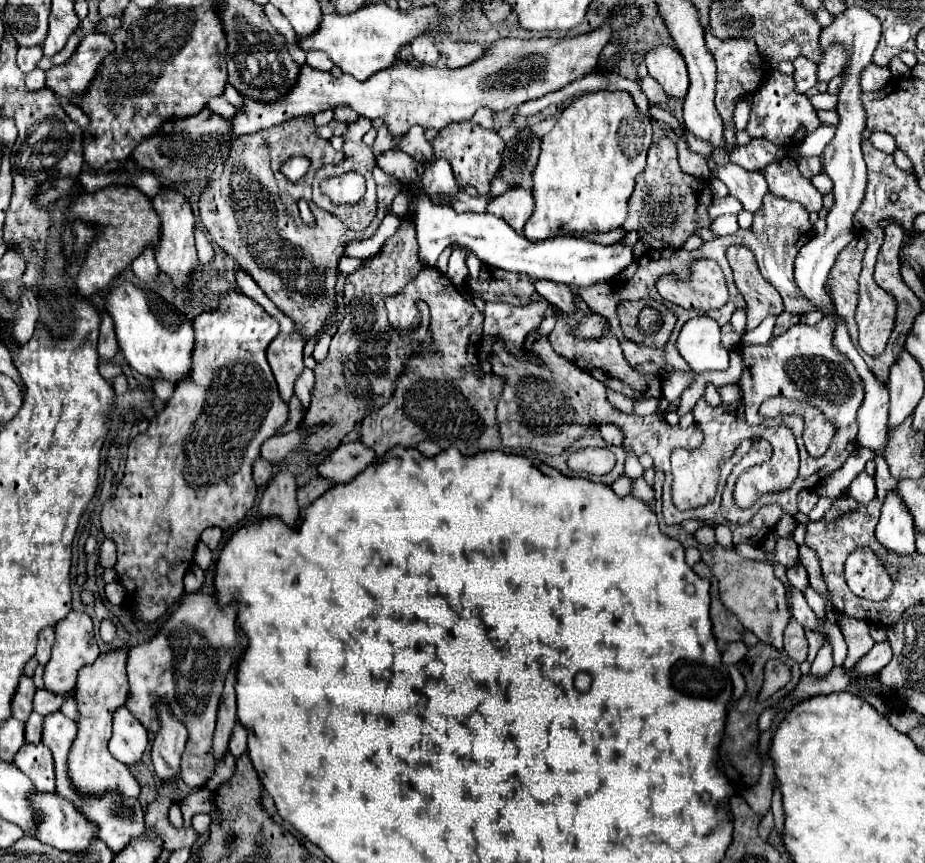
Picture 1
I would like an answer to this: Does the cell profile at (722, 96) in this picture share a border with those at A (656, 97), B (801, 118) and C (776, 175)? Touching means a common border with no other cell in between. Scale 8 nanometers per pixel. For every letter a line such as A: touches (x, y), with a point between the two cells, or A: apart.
A: apart
B: touches (761, 82)
C: apart

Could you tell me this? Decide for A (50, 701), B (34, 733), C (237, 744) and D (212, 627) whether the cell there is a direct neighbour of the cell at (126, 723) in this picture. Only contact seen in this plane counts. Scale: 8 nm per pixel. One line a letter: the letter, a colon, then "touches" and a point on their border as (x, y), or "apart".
A: apart
B: apart
C: apart
D: touches (134, 715)

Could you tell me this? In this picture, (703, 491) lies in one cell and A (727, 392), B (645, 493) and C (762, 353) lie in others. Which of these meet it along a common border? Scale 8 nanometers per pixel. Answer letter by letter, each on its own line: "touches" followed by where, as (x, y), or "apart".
A: touches (732, 403)
B: apart
C: touches (744, 415)

